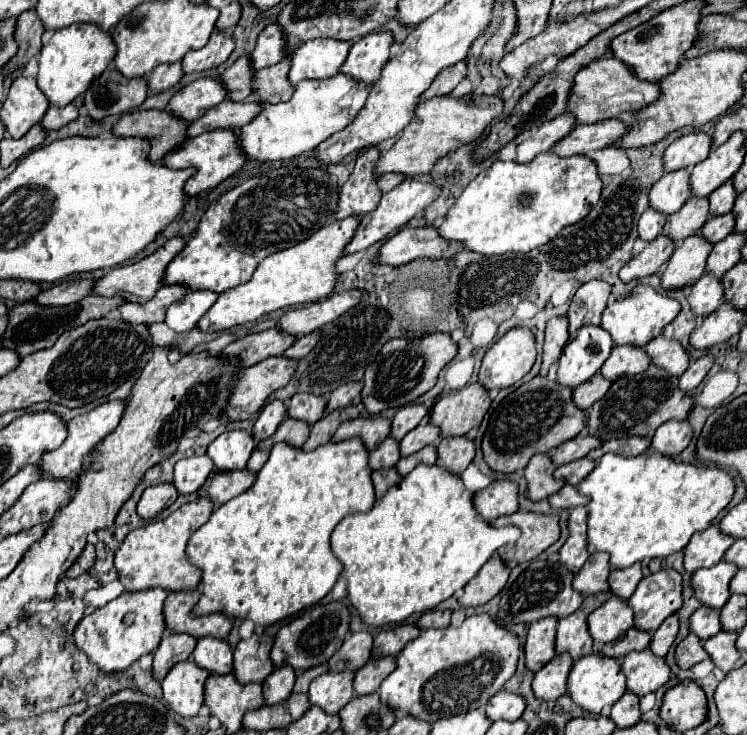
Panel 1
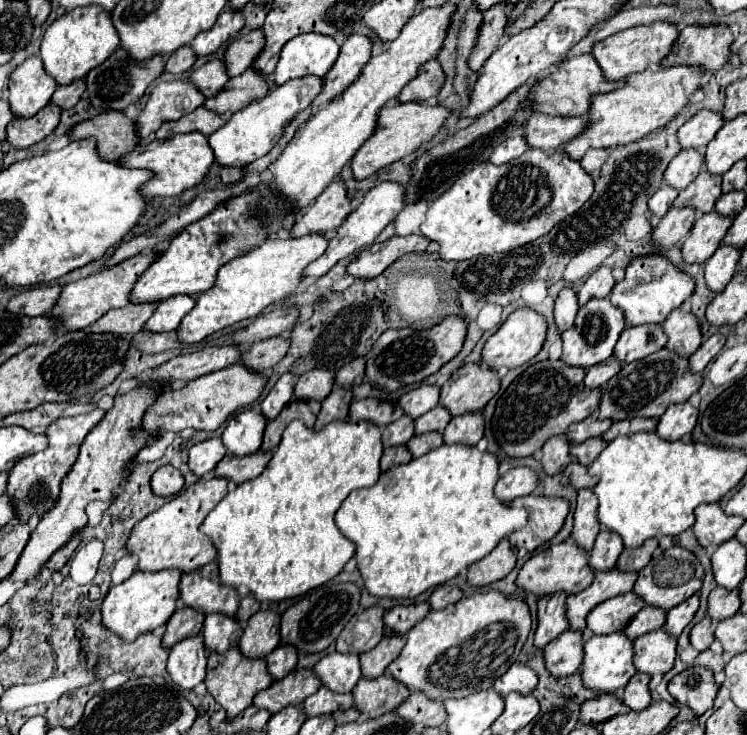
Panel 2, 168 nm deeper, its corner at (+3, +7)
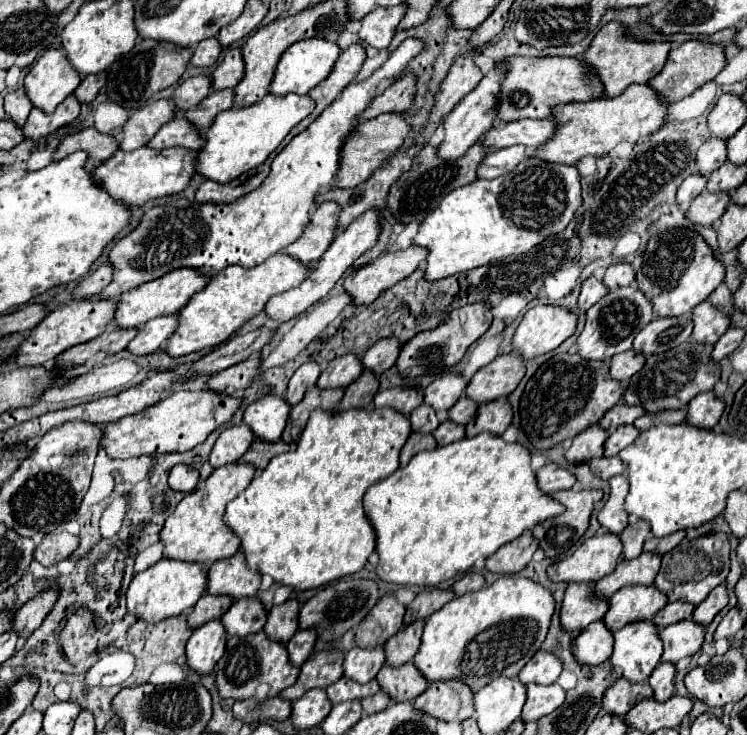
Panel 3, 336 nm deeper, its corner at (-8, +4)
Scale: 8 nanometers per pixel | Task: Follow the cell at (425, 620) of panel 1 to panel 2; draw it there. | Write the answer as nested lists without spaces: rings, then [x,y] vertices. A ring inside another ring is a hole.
[[[441,586],[429,596],[431,610],[443,610],[445,606],[455,604],[457,600],[461,600],[461,590],[457,586]]]

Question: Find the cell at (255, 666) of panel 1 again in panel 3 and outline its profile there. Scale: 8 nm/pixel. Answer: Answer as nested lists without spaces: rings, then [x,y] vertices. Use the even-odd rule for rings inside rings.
[[[288,599],[282,605],[274,605],[268,613],[268,623],[264,625],[266,635],[280,643],[288,643],[290,637],[298,631],[298,611],[300,603],[296,599]]]

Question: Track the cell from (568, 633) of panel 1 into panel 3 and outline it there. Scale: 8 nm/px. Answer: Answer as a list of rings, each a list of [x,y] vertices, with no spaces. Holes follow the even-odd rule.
[[[644,551],[636,559],[622,559],[618,567],[596,583],[596,593],[602,597],[612,597],[618,589],[626,585],[650,585],[654,583],[656,571],[660,569],[660,555],[656,551]]]

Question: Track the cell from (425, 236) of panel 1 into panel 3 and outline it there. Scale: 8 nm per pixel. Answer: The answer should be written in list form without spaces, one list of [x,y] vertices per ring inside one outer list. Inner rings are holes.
[[[408,247],[394,253],[384,253],[372,263],[360,267],[344,279],[344,289],[354,305],[370,305],[382,291],[408,277],[424,261],[422,247]]]

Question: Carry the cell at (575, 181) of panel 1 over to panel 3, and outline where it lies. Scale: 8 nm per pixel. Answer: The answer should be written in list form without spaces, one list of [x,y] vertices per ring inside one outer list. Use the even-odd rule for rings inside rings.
[[[532,157],[498,179],[478,179],[458,187],[420,223],[418,235],[412,241],[428,251],[420,265],[424,279],[438,281],[494,259],[528,253],[534,245],[542,243],[546,235],[564,231],[580,205],[582,187],[576,167],[544,163]]]

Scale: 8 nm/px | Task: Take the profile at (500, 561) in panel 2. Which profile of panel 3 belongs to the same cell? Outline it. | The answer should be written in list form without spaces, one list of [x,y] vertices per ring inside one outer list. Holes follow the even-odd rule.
[[[524,531],[524,535],[520,535],[512,543],[506,543],[494,555],[490,555],[486,559],[486,569],[504,575],[520,573],[530,563],[532,553],[536,549],[538,549],[538,541],[534,539],[532,531]]]

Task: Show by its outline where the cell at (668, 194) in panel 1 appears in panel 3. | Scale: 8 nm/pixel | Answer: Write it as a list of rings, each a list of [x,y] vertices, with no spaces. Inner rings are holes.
[[[710,137],[700,149],[698,149],[698,169],[702,175],[710,175],[716,171],[722,163],[726,163],[728,149],[726,141],[718,137]]]

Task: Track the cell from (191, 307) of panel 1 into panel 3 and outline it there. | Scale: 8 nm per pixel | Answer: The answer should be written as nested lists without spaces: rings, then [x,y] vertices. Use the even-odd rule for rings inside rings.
[[[176,315],[150,319],[144,327],[138,329],[138,335],[126,345],[126,349],[132,355],[150,355],[166,343],[172,331],[176,331]]]

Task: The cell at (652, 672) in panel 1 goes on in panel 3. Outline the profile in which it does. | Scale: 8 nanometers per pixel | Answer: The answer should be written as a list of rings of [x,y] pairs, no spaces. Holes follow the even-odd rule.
[[[684,619],[664,627],[660,631],[660,637],[664,641],[662,661],[678,663],[688,655],[698,653],[704,643],[704,633],[706,633],[706,627],[696,623],[694,619]]]

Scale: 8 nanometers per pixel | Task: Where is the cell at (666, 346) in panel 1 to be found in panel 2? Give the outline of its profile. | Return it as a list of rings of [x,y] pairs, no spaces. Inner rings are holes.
[[[681,308],[673,310],[661,328],[667,334],[665,348],[679,354],[681,358],[689,358],[701,344],[699,322],[691,312],[683,312]]]

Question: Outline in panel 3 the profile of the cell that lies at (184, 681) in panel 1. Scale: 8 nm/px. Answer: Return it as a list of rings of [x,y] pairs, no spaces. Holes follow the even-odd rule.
[[[216,619],[198,627],[186,645],[188,665],[200,675],[212,673],[216,661],[224,655],[226,639],[228,639],[226,629]]]

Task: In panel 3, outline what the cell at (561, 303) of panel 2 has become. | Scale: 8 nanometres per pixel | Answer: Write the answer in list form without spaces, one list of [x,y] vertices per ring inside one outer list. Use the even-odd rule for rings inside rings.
[[[594,275],[588,277],[584,283],[582,283],[582,291],[580,291],[580,299],[578,299],[578,305],[588,311],[596,301],[600,301],[604,295],[608,293],[608,287],[596,279]]]

